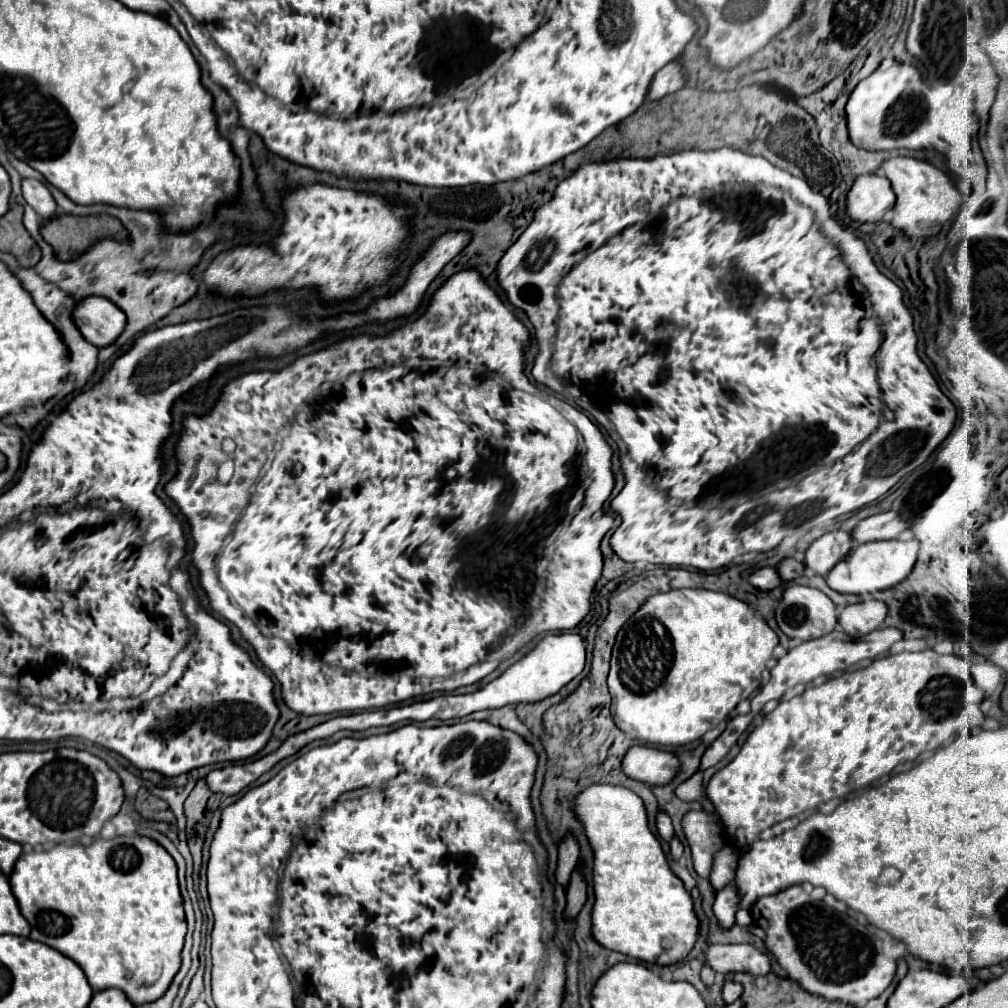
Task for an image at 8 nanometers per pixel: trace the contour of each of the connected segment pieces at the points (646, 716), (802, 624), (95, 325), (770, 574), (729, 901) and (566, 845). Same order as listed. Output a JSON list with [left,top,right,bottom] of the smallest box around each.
[[608,589,778,745],[776,585,838,641],[70,295,126,347],[750,567,784,591],[714,885,740,931],[556,839,578,887]]

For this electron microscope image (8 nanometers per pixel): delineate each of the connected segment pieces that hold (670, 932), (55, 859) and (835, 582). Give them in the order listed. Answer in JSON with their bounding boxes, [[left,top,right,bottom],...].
[[574,783,696,965],[10,837,186,1003],[826,539,920,595]]

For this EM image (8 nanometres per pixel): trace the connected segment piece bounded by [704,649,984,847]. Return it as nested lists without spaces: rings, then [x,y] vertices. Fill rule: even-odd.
[[[924,649],[924,651],[918,651],[918,653],[898,653],[898,655],[890,655],[890,657],[882,657],[882,659],[876,659],[870,667],[866,669],[858,669],[858,671],[852,671],[852,673],[842,673],[840,677],[834,677],[830,681],[826,681],[824,685],[820,687],[808,687],[802,695],[796,695],[792,697],[790,701],[780,701],[776,705],[774,711],[770,711],[764,719],[764,723],[760,727],[756,727],[744,741],[744,745],[740,747],[740,753],[734,757],[734,761],[730,761],[724,769],[716,771],[710,779],[710,783],[706,785],[704,793],[708,797],[708,801],[712,803],[714,811],[718,813],[718,817],[722,819],[722,823],[726,825],[728,829],[728,835],[730,839],[734,841],[736,847],[748,847],[750,843],[754,843],[754,839],[758,839],[758,833],[762,829],[768,829],[772,827],[774,823],[778,821],[784,821],[788,817],[794,817],[798,813],[804,813],[804,811],[814,811],[820,803],[826,803],[830,799],[836,799],[836,797],[844,797],[848,795],[852,789],[860,789],[864,785],[868,785],[870,781],[882,777],[882,775],[888,775],[898,763],[904,763],[904,761],[914,761],[918,755],[922,755],[924,751],[934,751],[938,749],[944,741],[948,741],[950,737],[954,737],[956,733],[960,733],[962,729],[972,729],[972,727],[980,727],[984,723],[984,713],[980,713],[980,703],[984,699],[984,691],[978,689],[974,685],[974,679],[972,679],[972,673],[970,673],[970,667],[968,667],[968,661],[960,655],[938,655],[936,651],[932,649]]]

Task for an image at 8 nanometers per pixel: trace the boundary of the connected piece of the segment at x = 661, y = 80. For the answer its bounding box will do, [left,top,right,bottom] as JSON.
[646,63,684,101]

